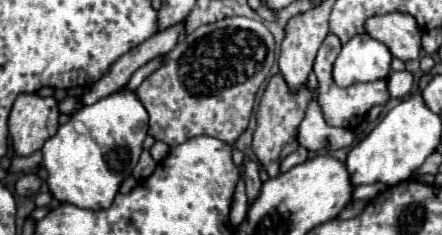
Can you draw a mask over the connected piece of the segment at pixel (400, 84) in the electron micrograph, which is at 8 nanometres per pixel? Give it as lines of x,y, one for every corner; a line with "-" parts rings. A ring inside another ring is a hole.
408,70
394,72
388,78
388,90
390,90
392,98
402,98
402,96
410,94
412,86
414,86
414,78
412,78
412,74

